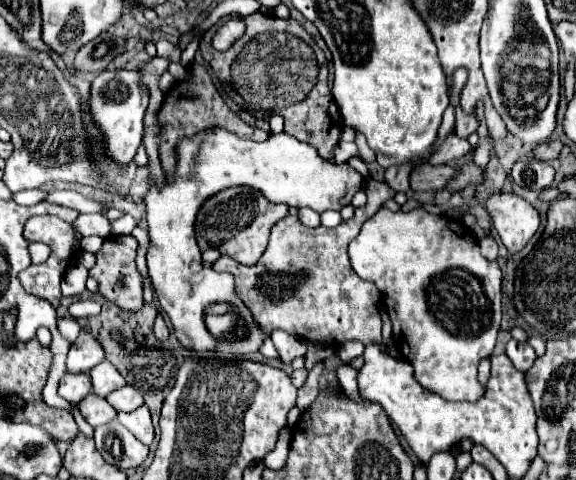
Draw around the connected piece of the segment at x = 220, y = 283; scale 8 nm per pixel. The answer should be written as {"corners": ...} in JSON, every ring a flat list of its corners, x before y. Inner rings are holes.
{"corners":[[210,129,194,139,182,141,178,147,178,167,174,181,166,183,160,191,152,187,144,199,150,233,150,249,146,255,148,273,156,289,158,303,168,315,180,345,196,353,222,353,224,349,258,351,266,337,260,325,256,325,248,307,240,301,240,297,236,297,234,277,230,273,218,273,212,267,202,265,200,249,194,239,194,219,200,205,208,197,228,187,248,185,262,191,274,203,286,203,288,207,296,209,310,207,318,213,324,213,328,209,340,211,344,205,348,205,348,197,352,197,352,193,362,187,362,181,364,179,348,163,332,165,318,155,314,145,302,143,286,133,270,135,268,141,256,143,242,139,226,129],[212,303,230,303,238,309,238,313,242,313,242,319,248,327,246,339,234,345,220,343,218,349,218,341,204,325,206,307]]}

